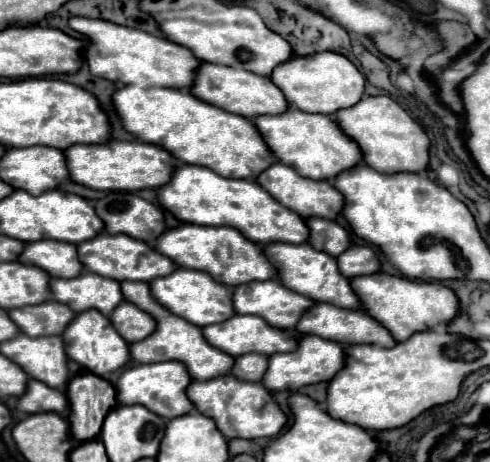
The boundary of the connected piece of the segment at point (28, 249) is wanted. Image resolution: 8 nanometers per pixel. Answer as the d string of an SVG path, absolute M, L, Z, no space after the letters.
M57 240L27 242L19 262L37 266L53 278L75 278L81 272L81 262L75 254L75 244Z

